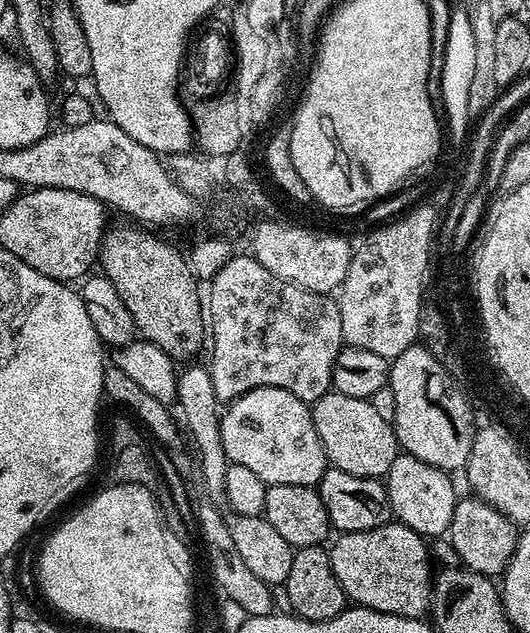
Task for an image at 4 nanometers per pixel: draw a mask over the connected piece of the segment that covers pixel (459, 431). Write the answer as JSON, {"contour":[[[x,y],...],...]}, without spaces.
{"contour":[[[422,344],[409,346],[390,362],[390,386],[397,403],[393,422],[402,452],[438,469],[462,470],[473,451],[477,432],[468,394],[452,380],[445,367]]]}

